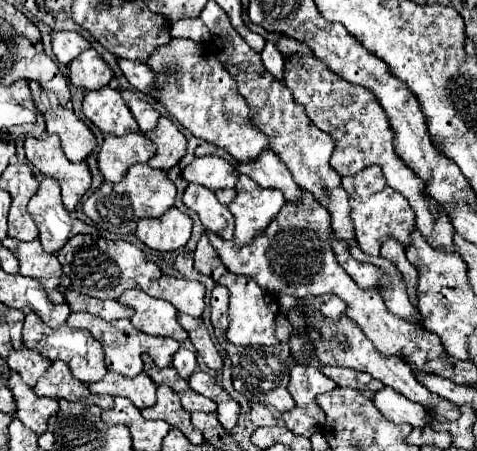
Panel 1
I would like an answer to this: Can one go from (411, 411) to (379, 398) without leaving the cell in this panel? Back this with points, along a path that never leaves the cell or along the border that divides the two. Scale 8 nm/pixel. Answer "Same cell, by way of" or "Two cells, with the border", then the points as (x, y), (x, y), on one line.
Same cell, by way of (395, 405)

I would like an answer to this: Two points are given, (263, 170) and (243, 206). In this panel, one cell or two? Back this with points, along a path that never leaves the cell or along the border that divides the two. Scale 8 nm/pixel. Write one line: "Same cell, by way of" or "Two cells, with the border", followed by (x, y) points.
Two cells, with the border (238, 173), (245, 174), (245, 176), (252, 178), (257, 184), (259, 184), (259, 186), (262, 186), (263, 188), (280, 190), (283, 193), (286, 203)

